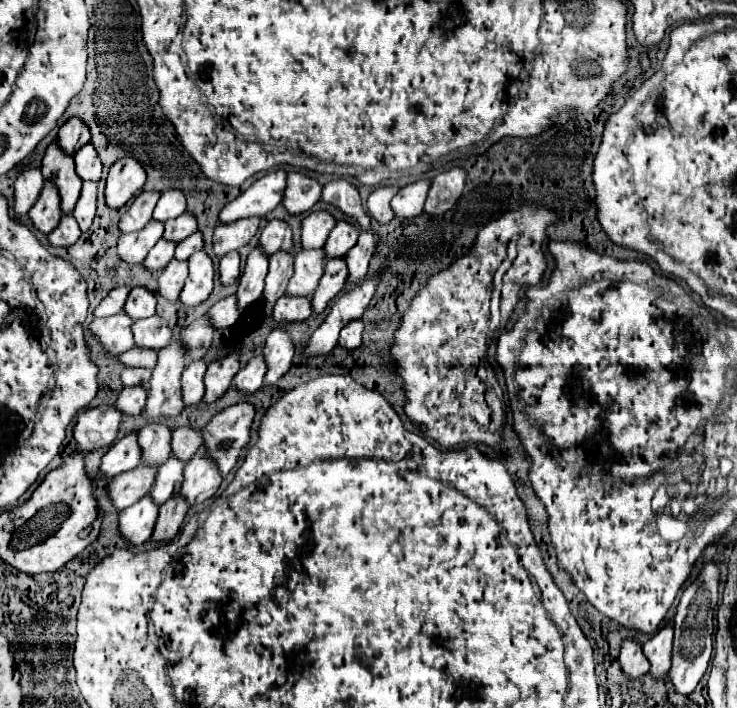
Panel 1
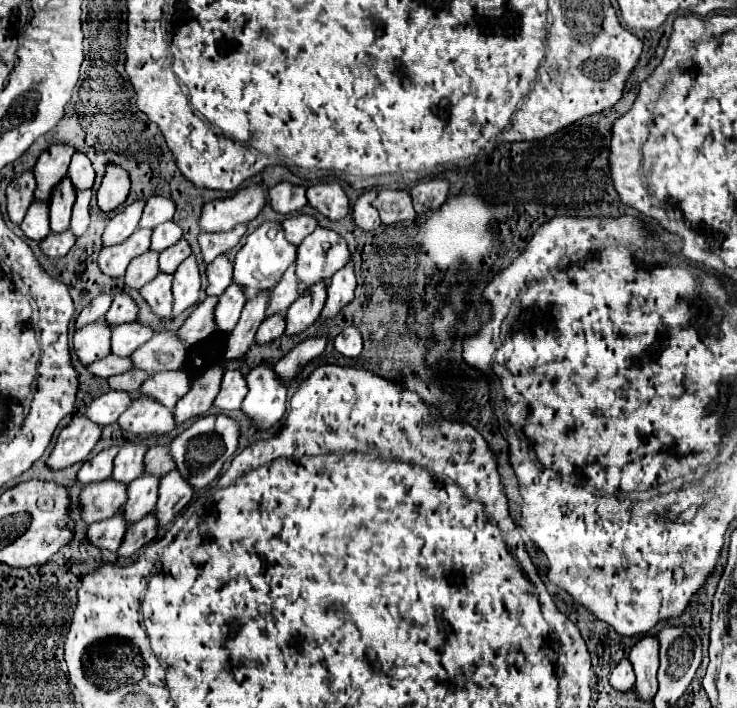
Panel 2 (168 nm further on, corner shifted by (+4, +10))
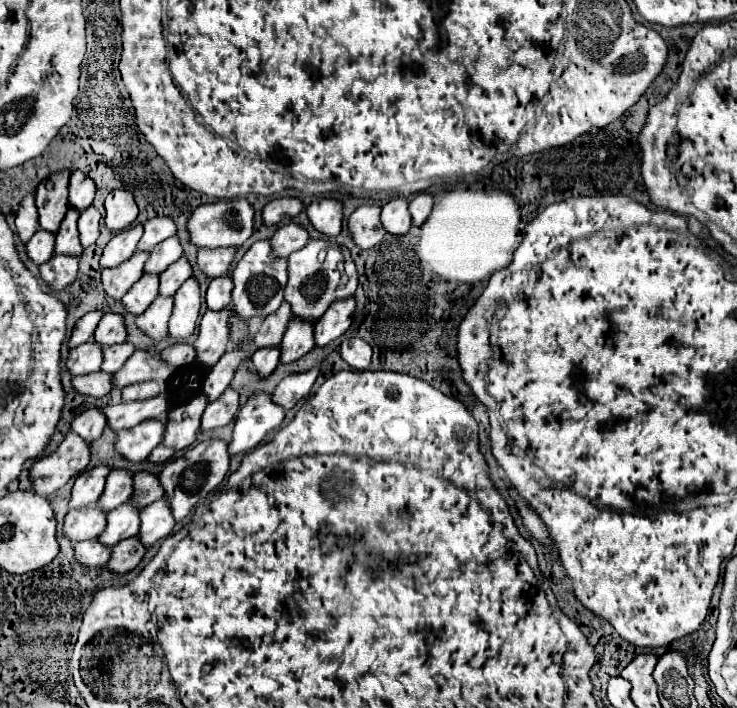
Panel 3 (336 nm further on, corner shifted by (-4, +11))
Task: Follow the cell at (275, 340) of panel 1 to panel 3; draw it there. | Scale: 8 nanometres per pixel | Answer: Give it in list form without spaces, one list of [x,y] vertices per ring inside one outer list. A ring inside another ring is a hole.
[[[256,394],[248,400],[248,404],[238,412],[238,420],[234,426],[234,438],[228,444],[228,454],[246,454],[256,448],[262,438],[278,428],[284,420],[284,410],[272,404],[270,394]]]

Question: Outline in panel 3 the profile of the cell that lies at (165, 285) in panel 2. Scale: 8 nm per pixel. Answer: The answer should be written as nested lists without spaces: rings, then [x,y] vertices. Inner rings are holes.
[[[158,296],[150,304],[150,308],[140,318],[136,318],[136,326],[154,342],[164,340],[168,336],[168,318],[172,314],[172,306],[174,306],[172,298]]]

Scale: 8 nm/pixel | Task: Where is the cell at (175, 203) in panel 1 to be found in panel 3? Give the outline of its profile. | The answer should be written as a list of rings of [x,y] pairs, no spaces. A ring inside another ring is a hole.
[[[152,218],[144,224],[144,234],[138,242],[138,250],[140,252],[152,252],[152,248],[156,248],[156,244],[164,242],[166,238],[176,234],[176,226],[170,218]]]

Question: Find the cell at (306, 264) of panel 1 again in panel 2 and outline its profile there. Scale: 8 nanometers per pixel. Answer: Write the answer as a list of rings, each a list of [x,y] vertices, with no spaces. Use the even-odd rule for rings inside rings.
[[[294,263],[286,269],[284,277],[280,279],[280,285],[276,285],[276,289],[272,289],[272,297],[270,297],[270,307],[266,311],[266,315],[274,315],[274,313],[286,313],[286,309],[298,299],[300,295],[300,281],[296,281],[296,271],[294,271]]]

